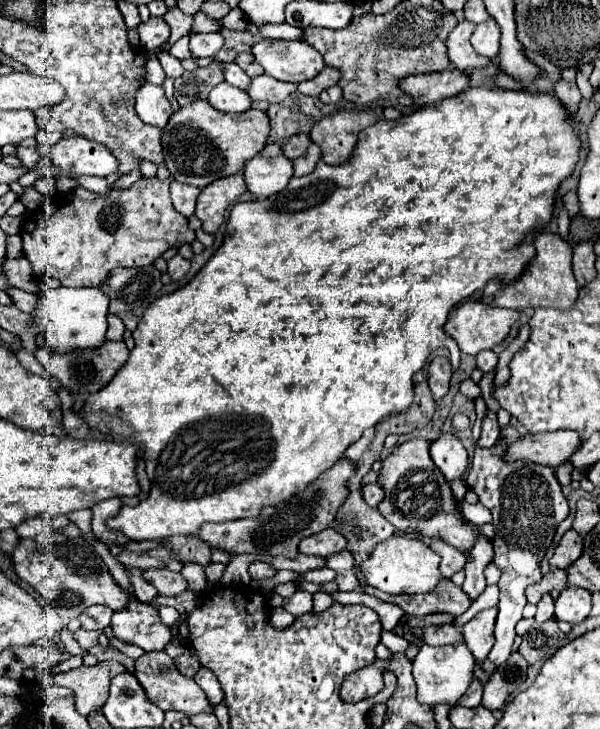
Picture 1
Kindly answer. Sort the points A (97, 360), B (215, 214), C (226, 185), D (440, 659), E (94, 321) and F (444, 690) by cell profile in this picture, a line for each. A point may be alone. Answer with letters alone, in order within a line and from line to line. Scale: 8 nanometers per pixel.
A
B C
D F
E

